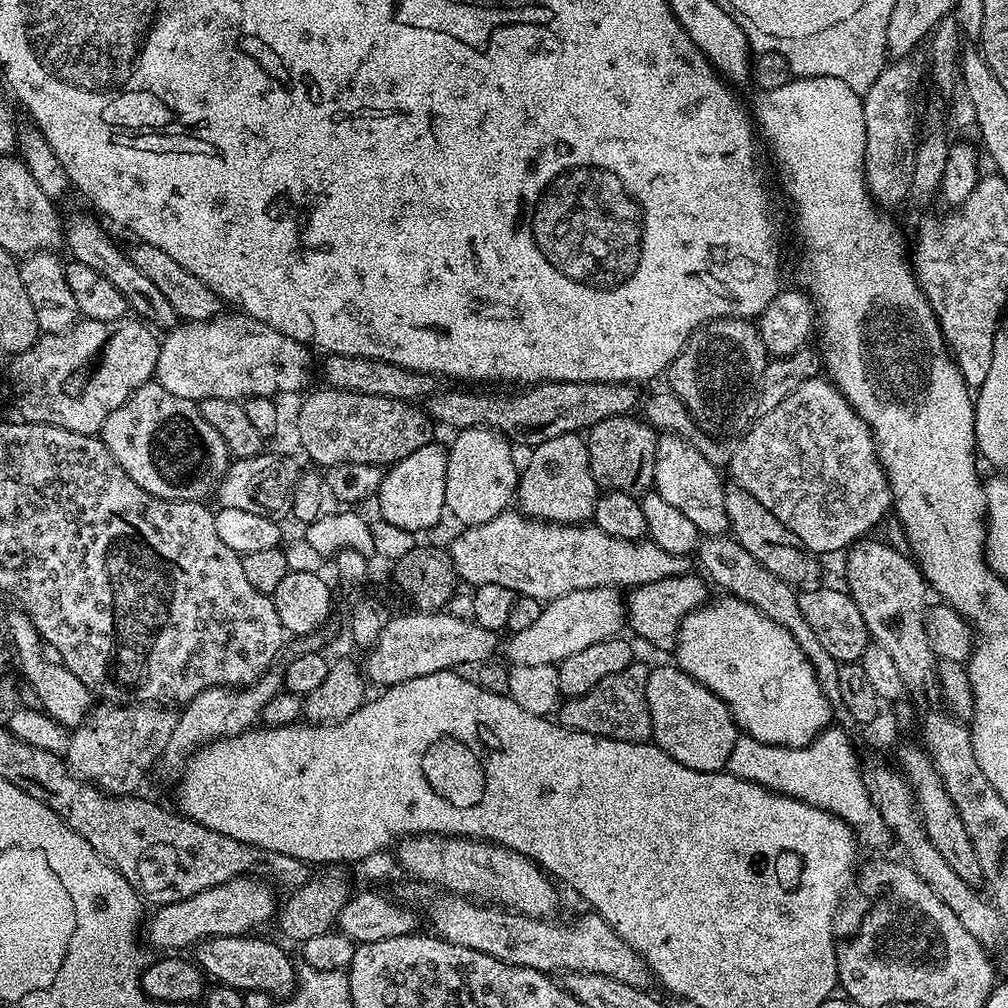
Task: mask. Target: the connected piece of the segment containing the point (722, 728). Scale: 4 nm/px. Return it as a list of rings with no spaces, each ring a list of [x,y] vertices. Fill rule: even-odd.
[[[675,663],[653,667],[646,678],[646,702],[650,706],[652,740],[674,762],[699,772],[723,772],[727,769],[730,750],[738,735],[731,710],[702,682],[690,678]]]

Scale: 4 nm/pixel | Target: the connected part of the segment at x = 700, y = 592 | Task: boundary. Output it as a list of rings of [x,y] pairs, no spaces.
[[[685,574],[682,576],[671,576],[662,578],[658,582],[641,584],[638,588],[633,588],[626,596],[626,620],[632,628],[648,644],[653,644],[656,648],[675,649],[676,635],[680,629],[680,624],[687,618],[695,608],[709,599],[709,585],[703,579]]]

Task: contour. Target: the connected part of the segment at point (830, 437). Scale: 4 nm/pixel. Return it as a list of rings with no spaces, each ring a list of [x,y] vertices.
[[[813,378],[802,382],[797,389],[774,407],[767,414],[760,417],[751,428],[748,429],[745,436],[739,437],[738,443],[732,449],[732,459],[730,461],[730,469],[732,468],[732,476],[737,485],[746,489],[750,494],[754,494],[754,498],[758,498],[758,502],[762,502],[762,506],[766,506],[766,510],[770,510],[770,514],[774,514],[774,518],[778,518],[778,522],[782,522],[782,526],[786,526],[793,532],[797,538],[804,544],[805,548],[813,554],[821,554],[820,552],[840,552],[856,543],[857,540],[867,537],[868,532],[884,515],[889,515],[892,507],[892,491],[888,485],[888,474],[883,466],[880,465],[880,459],[876,453],[876,439],[872,437],[872,430],[868,427],[868,423],[848,405],[848,400],[839,392],[827,378]]]

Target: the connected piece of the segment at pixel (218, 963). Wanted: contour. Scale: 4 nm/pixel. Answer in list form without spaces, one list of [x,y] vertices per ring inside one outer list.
[[[245,934],[242,936],[215,936],[213,940],[201,940],[195,945],[195,963],[200,965],[205,977],[212,976],[217,985],[226,988],[239,988],[241,992],[265,992],[273,998],[288,998],[296,990],[297,965],[292,965],[292,960],[276,944],[271,944],[268,940],[259,940],[259,935]]]

